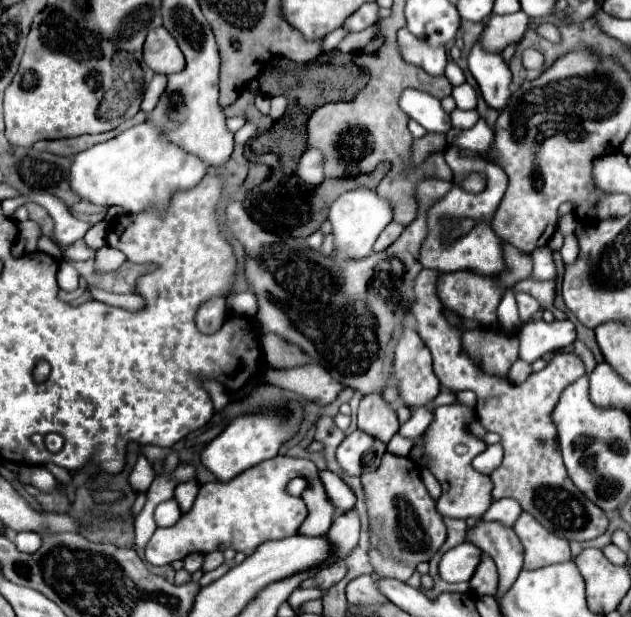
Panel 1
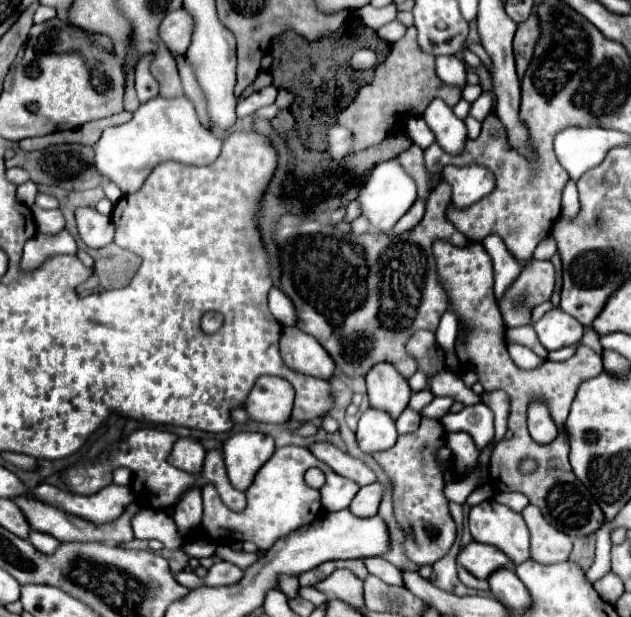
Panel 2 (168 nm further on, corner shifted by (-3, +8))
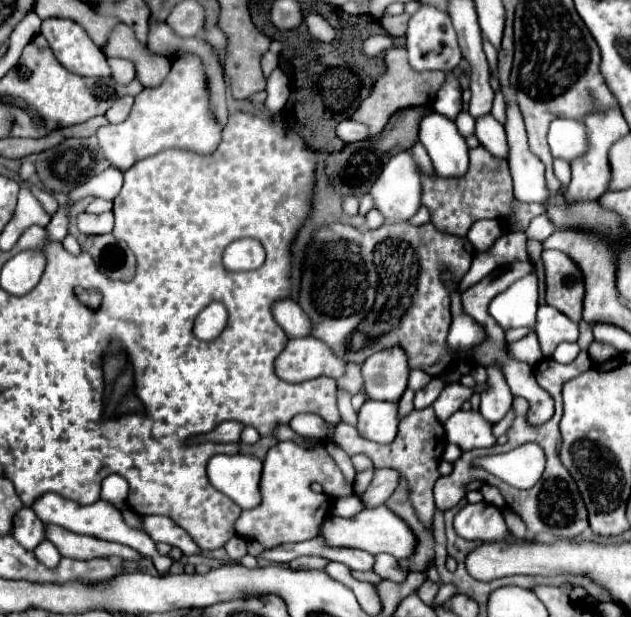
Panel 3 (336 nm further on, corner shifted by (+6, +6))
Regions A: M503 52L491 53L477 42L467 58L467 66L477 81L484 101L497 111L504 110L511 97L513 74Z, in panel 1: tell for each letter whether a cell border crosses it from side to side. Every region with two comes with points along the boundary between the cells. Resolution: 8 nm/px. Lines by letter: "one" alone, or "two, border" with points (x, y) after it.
A: one

